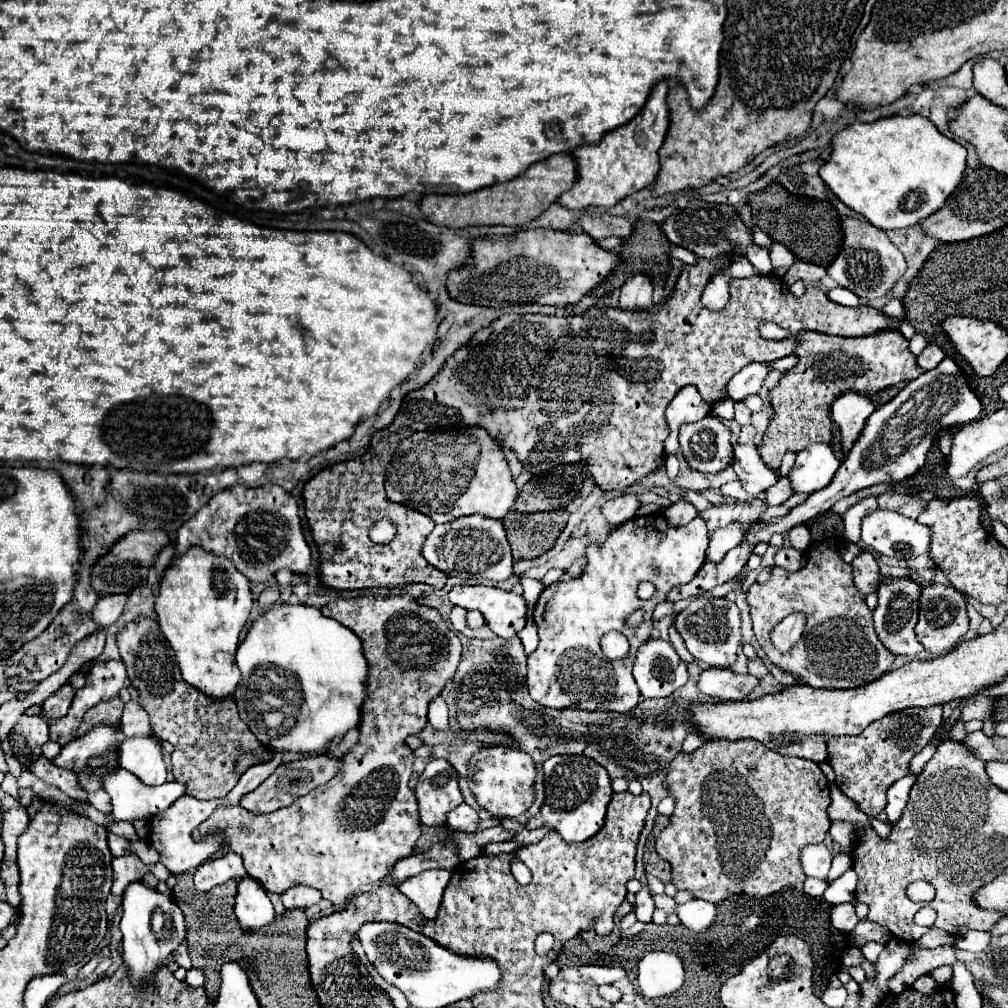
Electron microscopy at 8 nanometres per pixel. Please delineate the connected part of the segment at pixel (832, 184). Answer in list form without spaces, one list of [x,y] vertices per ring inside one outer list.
[[[889,116],[871,124],[855,122],[833,138],[833,152],[825,166],[821,166],[821,178],[827,188],[849,208],[865,216],[873,226],[881,230],[909,228],[921,224],[927,216],[945,206],[949,196],[959,188],[967,170],[967,148],[959,142],[943,136],[931,120],[923,116]]]

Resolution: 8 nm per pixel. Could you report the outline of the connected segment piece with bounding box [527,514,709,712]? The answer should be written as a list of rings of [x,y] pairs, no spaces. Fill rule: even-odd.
[[[663,514],[629,520],[617,526],[603,544],[589,544],[583,574],[571,582],[547,586],[535,604],[533,620],[539,628],[539,648],[527,660],[529,694],[539,704],[555,710],[565,710],[569,706],[585,712],[633,710],[639,702],[639,688],[631,668],[637,648],[651,640],[653,608],[663,602],[675,586],[695,578],[707,558],[707,546],[709,532],[701,516],[685,526],[673,526]],[[645,580],[657,586],[657,594],[651,600],[641,602],[637,598],[637,586]],[[637,608],[645,610],[645,622],[633,630],[625,626],[625,618]],[[607,630],[617,630],[627,636],[631,644],[627,658],[605,658],[599,642]]]

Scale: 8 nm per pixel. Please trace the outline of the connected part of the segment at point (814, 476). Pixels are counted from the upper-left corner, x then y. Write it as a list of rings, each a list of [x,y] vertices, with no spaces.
[[[811,444],[811,448],[797,452],[795,466],[787,476],[793,494],[813,494],[825,488],[839,466],[841,462],[829,444]]]

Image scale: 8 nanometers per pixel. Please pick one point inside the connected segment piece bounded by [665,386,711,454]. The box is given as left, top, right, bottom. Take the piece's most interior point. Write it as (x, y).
(687, 406)

